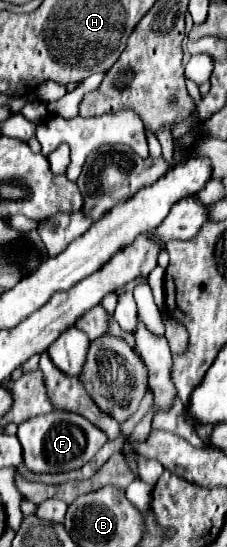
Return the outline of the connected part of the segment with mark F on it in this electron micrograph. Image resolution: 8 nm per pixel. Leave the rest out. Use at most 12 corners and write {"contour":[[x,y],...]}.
{"contour":[[54,409],[20,423],[34,473],[80,469],[108,437]]}

